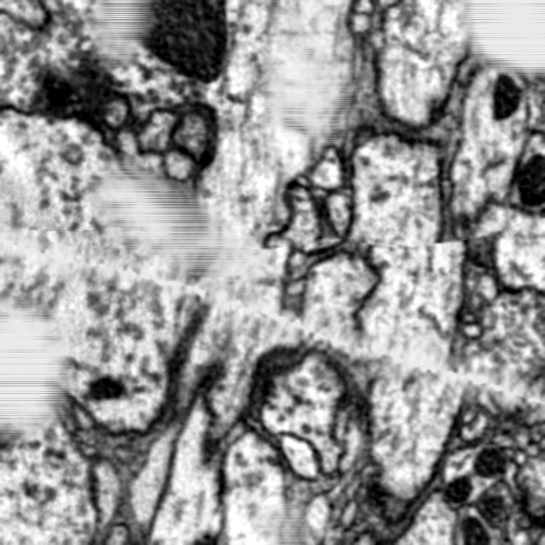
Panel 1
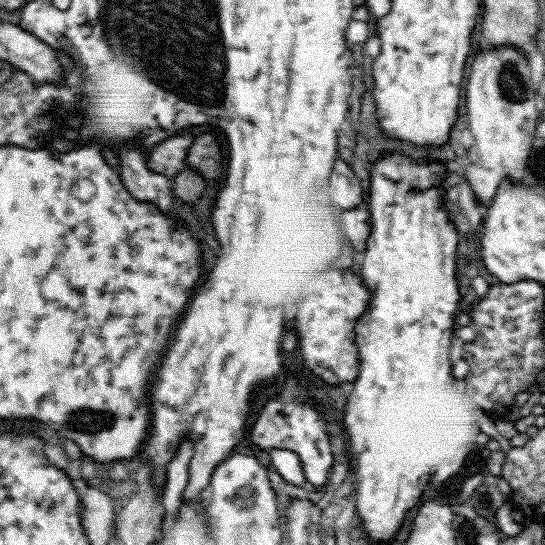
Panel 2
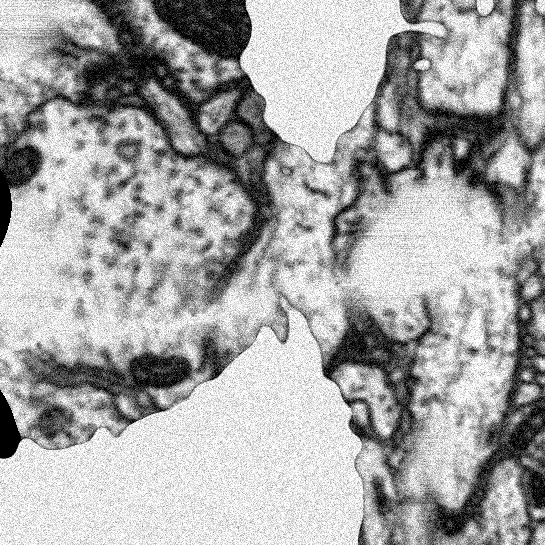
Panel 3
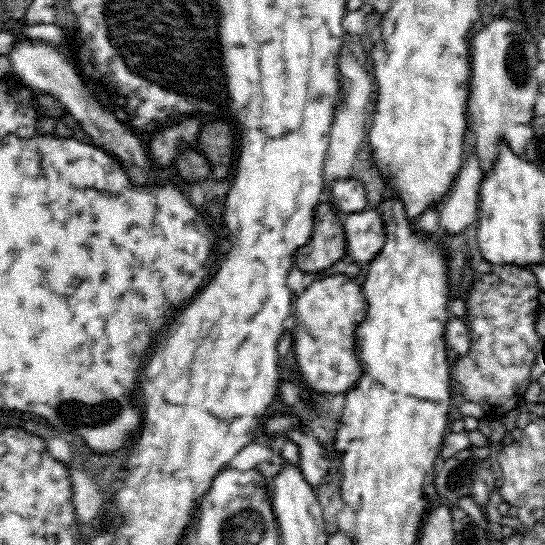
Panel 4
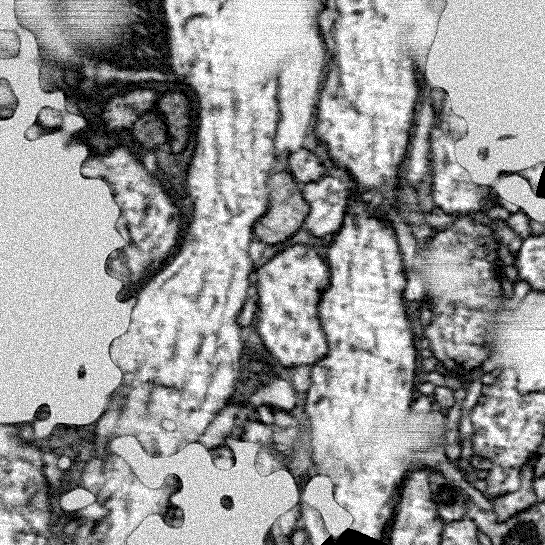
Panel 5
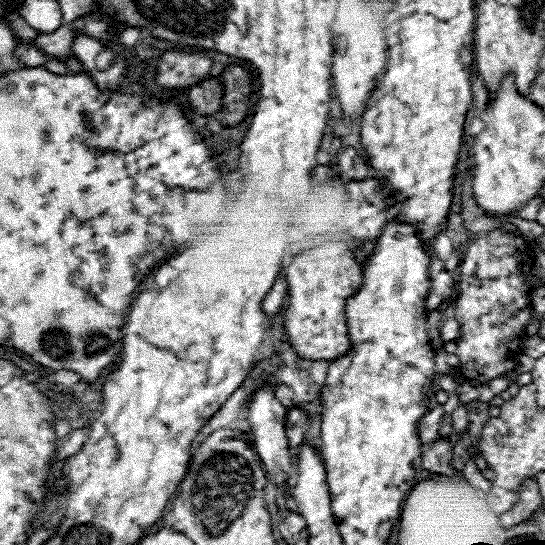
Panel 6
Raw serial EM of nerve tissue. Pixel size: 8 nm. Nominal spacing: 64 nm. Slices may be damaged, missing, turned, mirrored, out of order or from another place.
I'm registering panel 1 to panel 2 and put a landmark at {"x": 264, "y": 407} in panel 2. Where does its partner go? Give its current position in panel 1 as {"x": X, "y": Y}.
{"x": 281, "y": 389}

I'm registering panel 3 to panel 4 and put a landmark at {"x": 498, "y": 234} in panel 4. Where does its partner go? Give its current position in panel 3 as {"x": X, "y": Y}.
{"x": 544, "y": 195}

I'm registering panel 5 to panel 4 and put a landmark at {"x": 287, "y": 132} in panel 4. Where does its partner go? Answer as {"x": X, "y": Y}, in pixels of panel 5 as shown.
{"x": 237, "y": 103}

